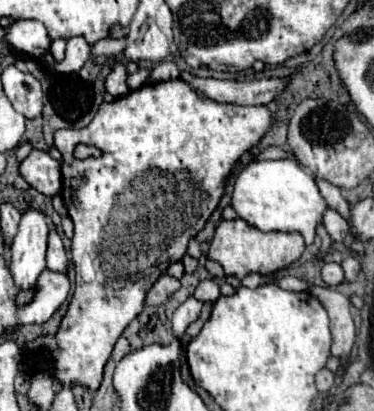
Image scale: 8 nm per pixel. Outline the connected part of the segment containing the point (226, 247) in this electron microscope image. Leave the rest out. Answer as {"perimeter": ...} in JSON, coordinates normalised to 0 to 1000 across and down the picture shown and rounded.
{"perimeter":[[[626,533],[626,538],[588,538],[588,547],[578,552],[556,630],[583,635],[599,650],[604,669],[652,679],[663,664],[717,669],[738,664],[743,655],[759,655],[765,645],[802,630],[813,601],[818,596],[802,567],[749,567],[749,562],[706,567],[679,547],[658,543],[652,533]]]}

